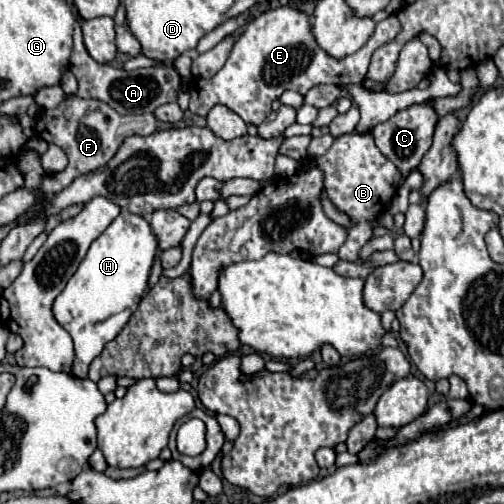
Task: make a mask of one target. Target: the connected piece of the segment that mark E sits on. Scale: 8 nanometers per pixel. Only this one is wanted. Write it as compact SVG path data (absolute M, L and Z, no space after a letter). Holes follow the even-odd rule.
M279 6L275 10L267 10L245 26L225 66L213 78L193 80L193 90L197 92L197 98L191 98L189 110L193 114L207 116L207 112L215 104L225 104L235 114L239 114L247 124L259 126L271 112L271 102L279 98L285 90L307 94L307 90L317 84L335 84L343 88L347 84L363 82L369 68L371 54L379 46L391 42L399 32L401 32L401 24L397 16L391 14L389 18L377 24L375 34L369 38L369 42L361 50L337 60L337 58L331 58L315 42L315 36L311 34L311 16L291 6ZM251 82L257 84L257 94L251 94Z

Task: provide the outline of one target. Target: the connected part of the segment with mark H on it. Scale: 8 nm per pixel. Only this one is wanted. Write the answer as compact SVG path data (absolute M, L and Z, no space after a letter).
M123 210L109 228L93 240L79 270L53 304L55 320L71 334L75 346L73 374L87 378L87 368L97 358L105 342L113 340L137 310L147 288L149 272L157 254L157 238L143 216Z

